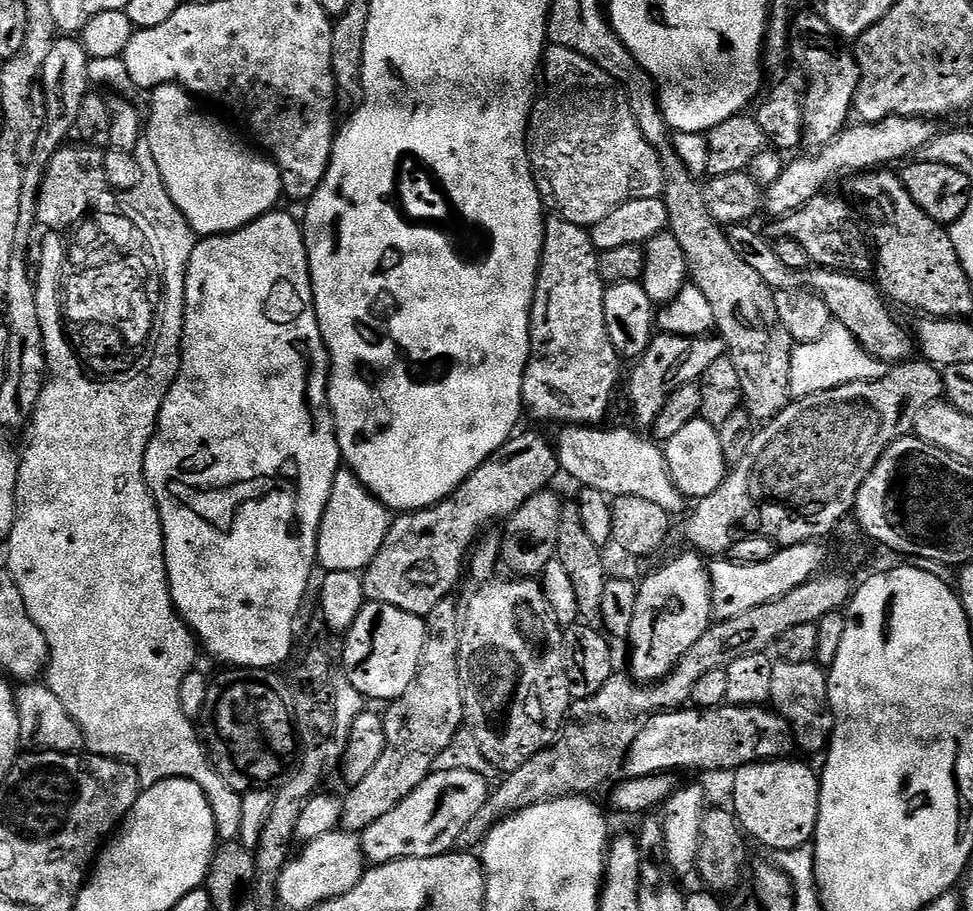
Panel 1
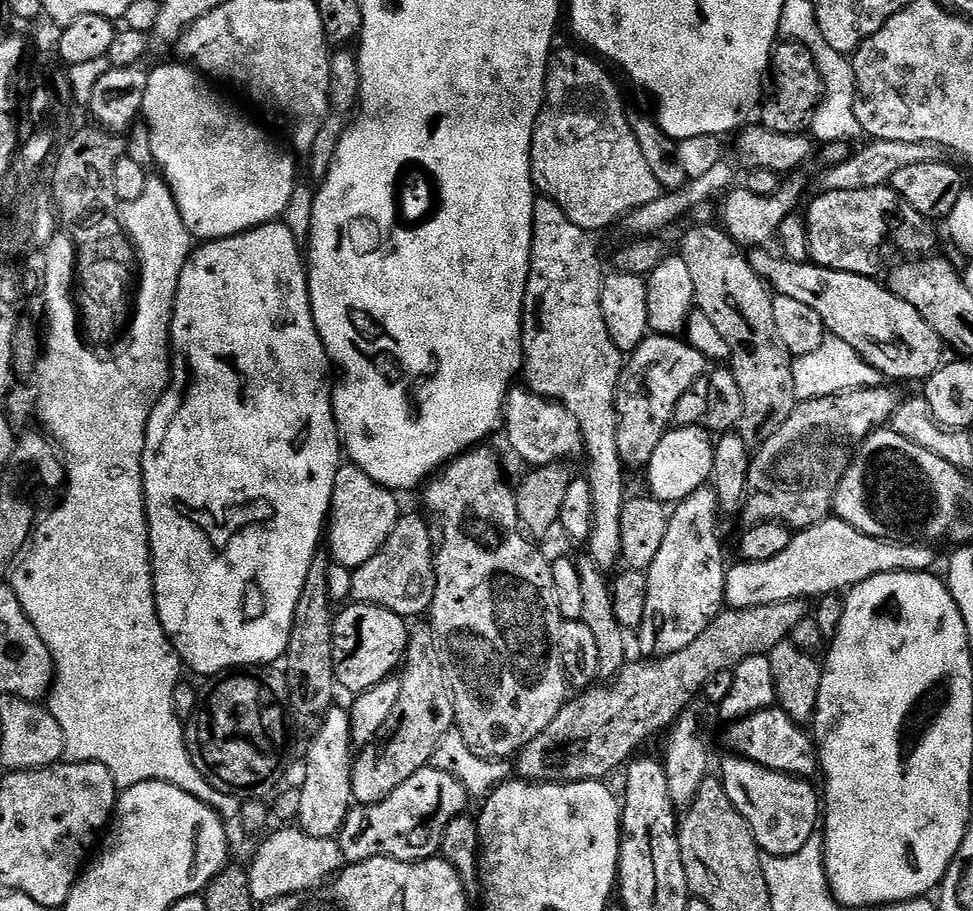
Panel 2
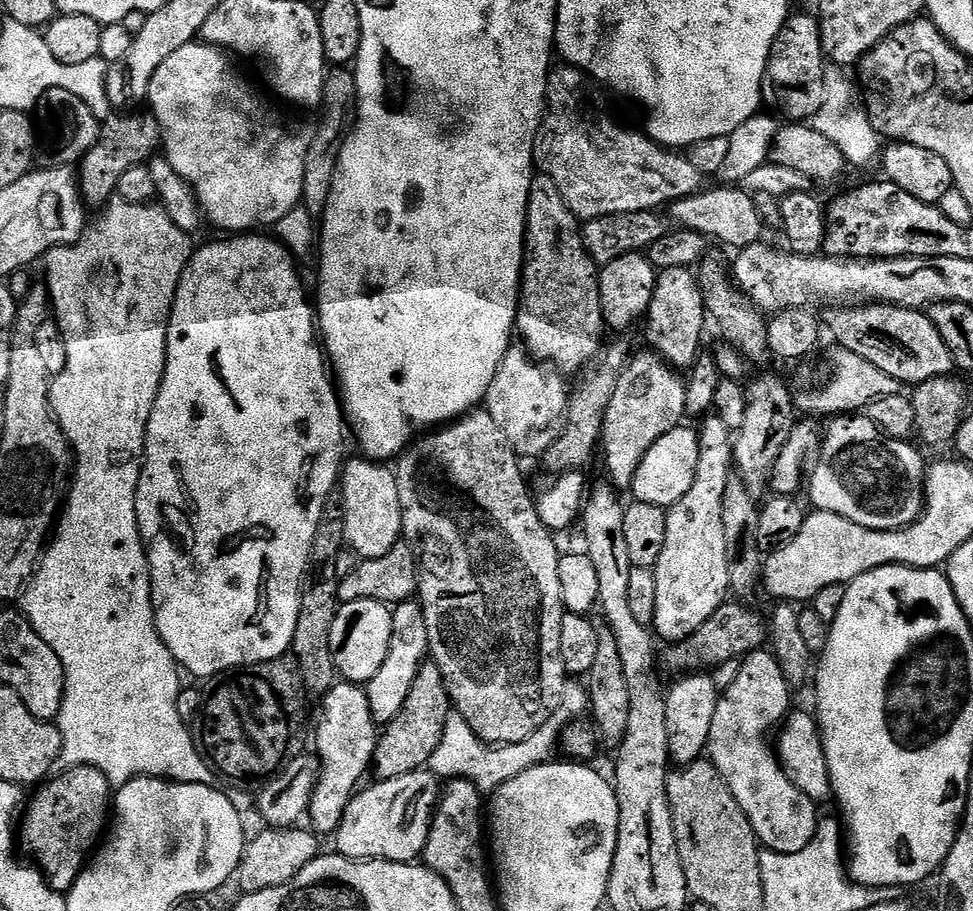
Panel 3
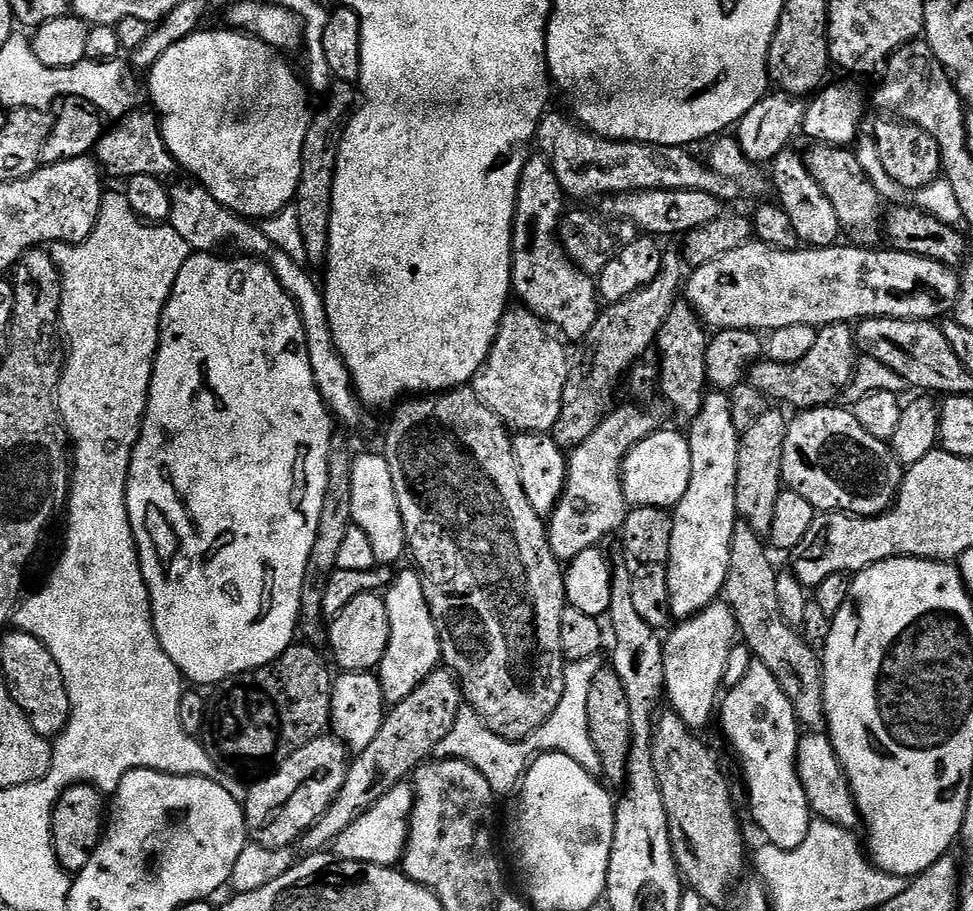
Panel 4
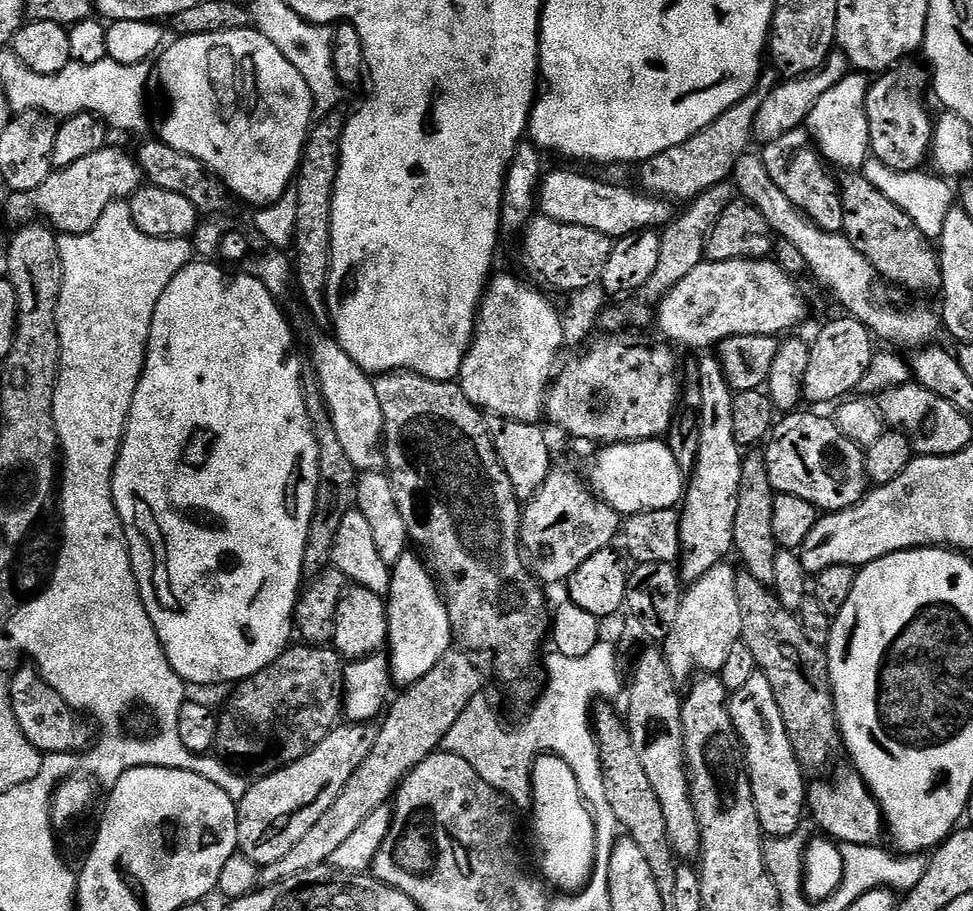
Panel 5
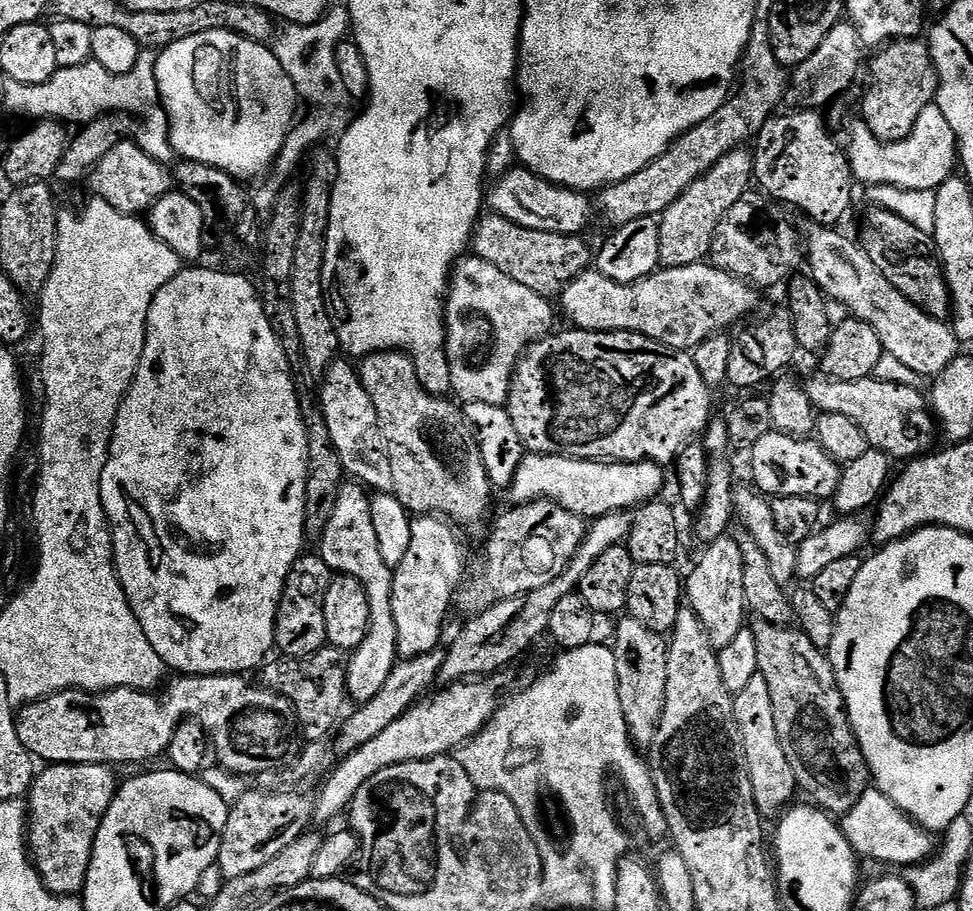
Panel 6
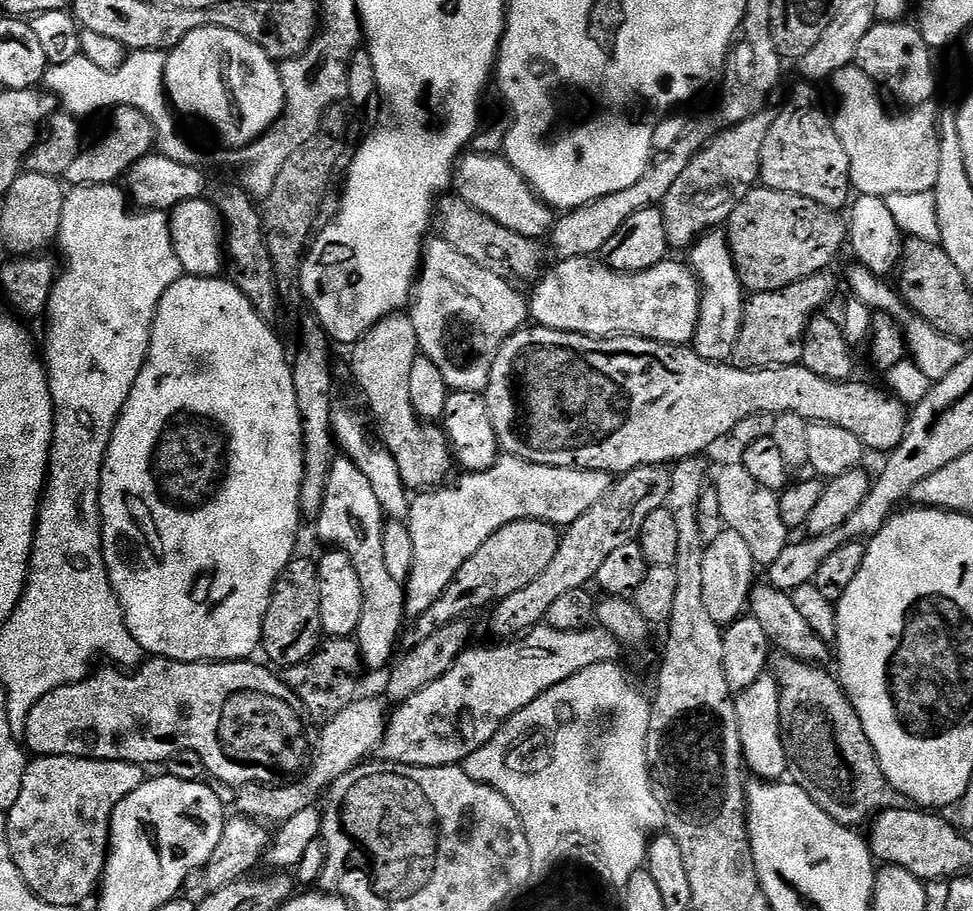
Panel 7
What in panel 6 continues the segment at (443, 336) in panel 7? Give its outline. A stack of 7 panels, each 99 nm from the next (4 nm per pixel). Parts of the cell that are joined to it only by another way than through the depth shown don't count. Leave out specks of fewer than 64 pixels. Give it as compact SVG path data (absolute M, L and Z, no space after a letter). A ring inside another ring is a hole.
M468 254L457 263L446 297L448 340L444 343L444 349L448 355L452 392L460 395L461 401L507 405L512 375L516 373L520 357L531 344L553 331L552 308L548 304L551 304L549 297L534 294L534 290L530 290L530 286L522 286L522 282L514 282L510 274L502 274L498 266L490 266L490 262L481 256Z

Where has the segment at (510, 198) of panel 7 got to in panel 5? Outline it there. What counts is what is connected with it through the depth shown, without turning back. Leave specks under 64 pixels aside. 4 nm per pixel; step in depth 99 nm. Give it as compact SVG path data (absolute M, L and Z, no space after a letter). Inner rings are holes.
M576 172L543 173L538 189L539 215L554 222L566 222L570 226L586 226L586 230L598 230L600 234L621 240L626 234L645 230L663 230L676 219L678 208L673 201L662 196L649 196L635 187L623 188L620 184L607 184L592 176L579 176Z

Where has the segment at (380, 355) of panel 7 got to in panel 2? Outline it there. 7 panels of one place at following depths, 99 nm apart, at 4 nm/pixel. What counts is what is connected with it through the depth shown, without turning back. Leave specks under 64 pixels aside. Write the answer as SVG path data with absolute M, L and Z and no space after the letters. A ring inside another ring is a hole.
M477 446L470 448L461 456L456 457L455 460L451 460L450 463L444 465L439 472L435 473L427 481L423 492L425 491L424 504L428 507L429 512L427 512L427 515L431 517L434 524L434 519L436 519L437 525L435 524L435 527L438 529L438 543L434 548L436 585L434 586L434 598L430 609L430 617L432 616L430 627L432 635L436 637L436 647L440 654L440 666L444 670L444 676L448 679L448 687L452 694L452 705L456 715L454 727L460 731L465 746L473 754L482 757L484 760L504 762L515 757L527 744L534 742L534 738L538 738L538 734L542 734L542 730L546 730L546 726L550 726L550 722L554 722L554 718L560 713L562 706L569 699L570 685L564 678L562 662L560 661L560 626L562 621L558 610L558 598L556 597L556 591L554 591L554 574L552 573L549 557L544 557L531 544L533 541L527 535L524 537L520 533L522 517L518 514L516 493L513 485L510 486L504 481L504 468L500 465L495 450L488 447Z

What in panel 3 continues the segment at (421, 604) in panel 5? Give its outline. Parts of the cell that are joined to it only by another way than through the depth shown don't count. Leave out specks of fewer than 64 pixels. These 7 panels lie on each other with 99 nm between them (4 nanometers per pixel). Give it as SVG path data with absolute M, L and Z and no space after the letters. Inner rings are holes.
M419 603L398 604L392 608L392 634L390 636L390 654L386 662L382 662L382 670L374 674L374 678L366 685L366 698L370 702L370 714L377 725L388 724L402 710L406 698L410 694L410 686L414 686L414 678L420 665L429 659L428 627L424 611Z

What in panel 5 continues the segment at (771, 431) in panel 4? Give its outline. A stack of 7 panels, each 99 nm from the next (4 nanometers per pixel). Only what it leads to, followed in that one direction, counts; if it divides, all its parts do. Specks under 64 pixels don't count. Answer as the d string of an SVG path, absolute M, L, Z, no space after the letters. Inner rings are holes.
M763 455L744 456L742 480L738 486L738 510L734 514L734 538L732 547L735 555L740 555L743 571L749 572L758 582L771 586L774 582L774 558L778 545L774 538L774 493L770 478L766 474Z

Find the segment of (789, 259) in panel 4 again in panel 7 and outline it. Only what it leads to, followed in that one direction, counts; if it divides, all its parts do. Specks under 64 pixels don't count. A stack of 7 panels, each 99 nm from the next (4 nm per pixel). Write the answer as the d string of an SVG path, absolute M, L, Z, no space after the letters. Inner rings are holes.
M591 256L570 258L553 263L553 268L539 277L536 289L530 292L530 316L541 328L593 336L607 340L614 336L637 336L663 344L691 345L700 317L700 284L687 263L665 258L658 266L641 272L613 272Z

